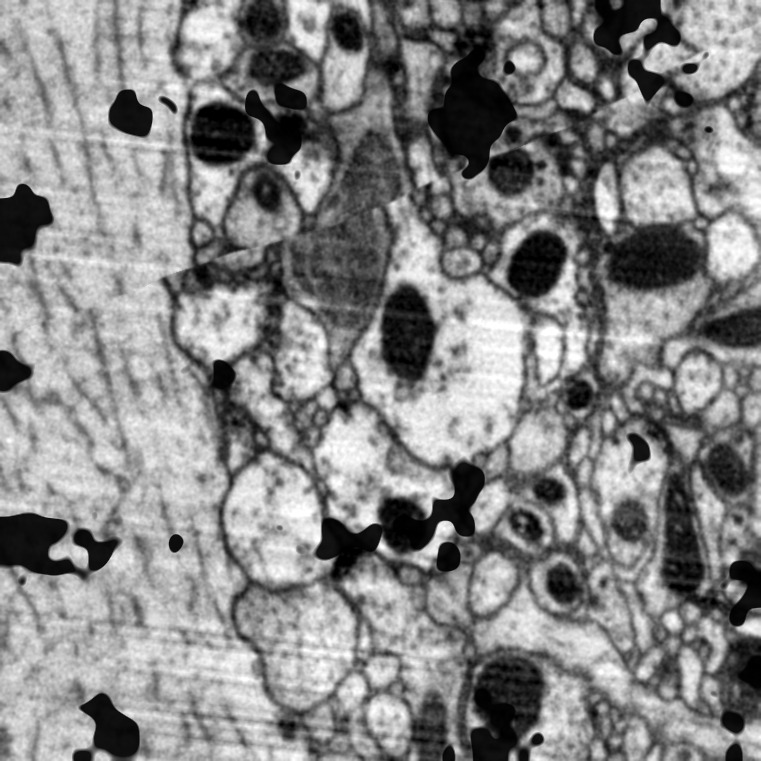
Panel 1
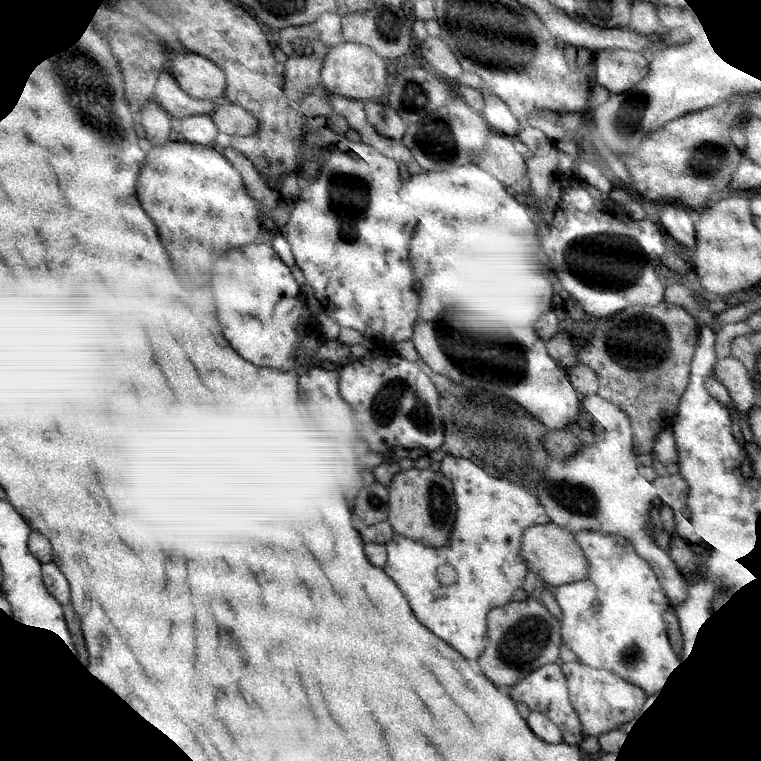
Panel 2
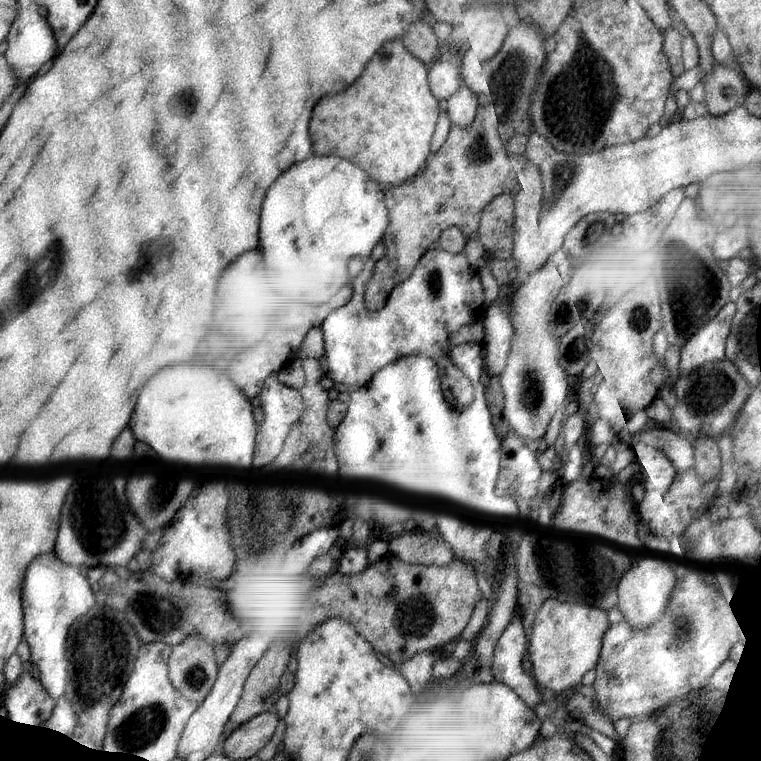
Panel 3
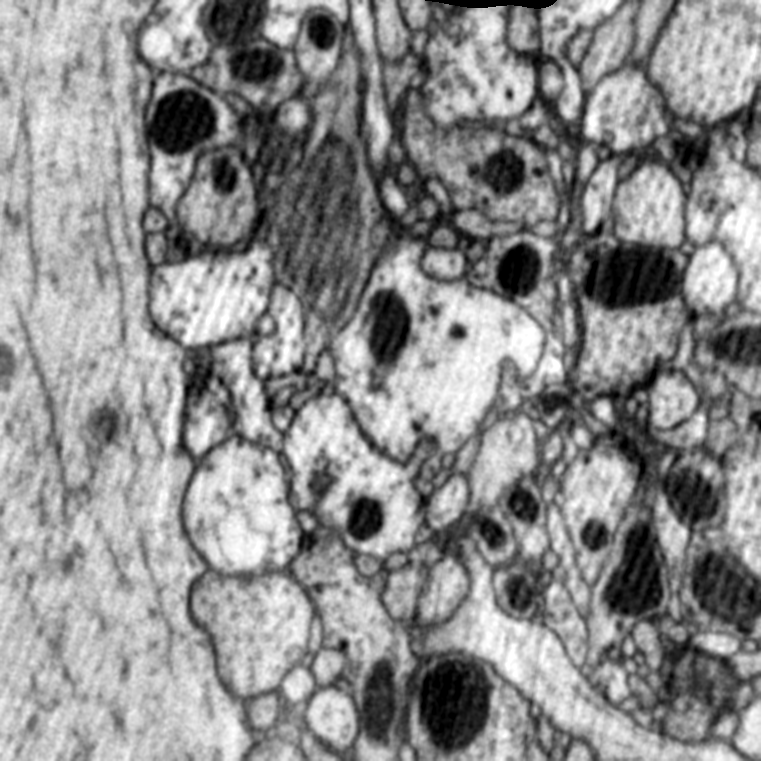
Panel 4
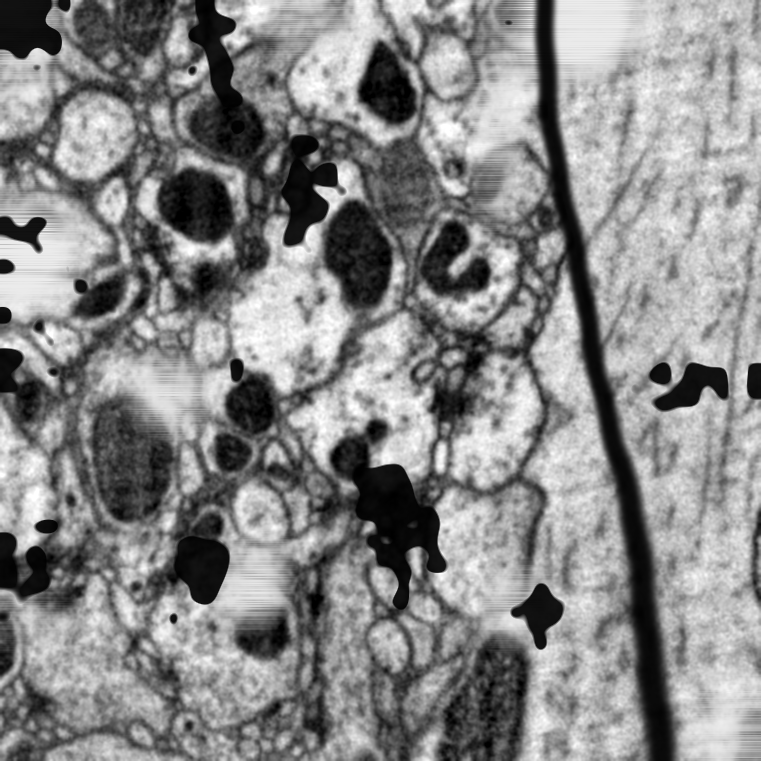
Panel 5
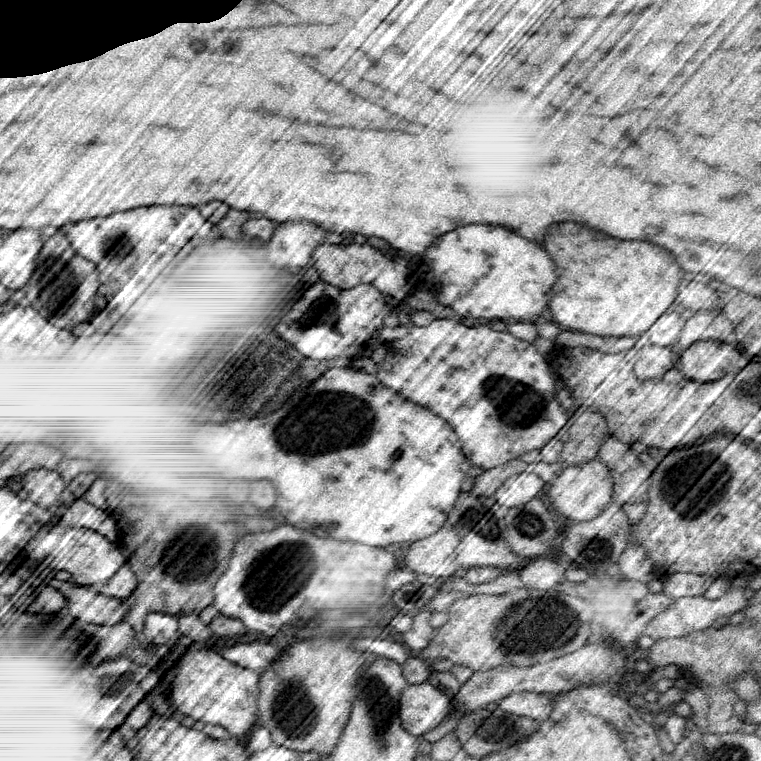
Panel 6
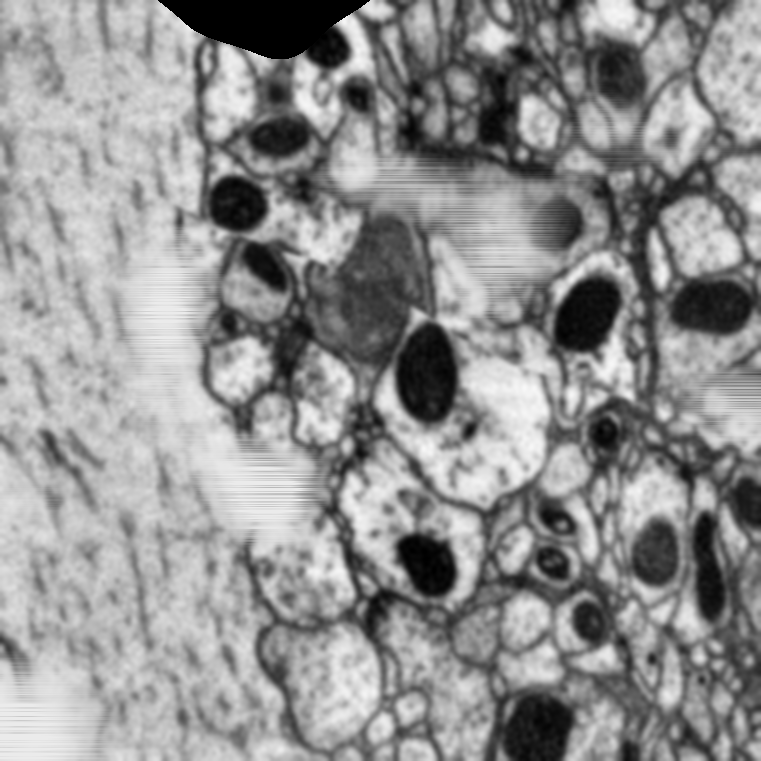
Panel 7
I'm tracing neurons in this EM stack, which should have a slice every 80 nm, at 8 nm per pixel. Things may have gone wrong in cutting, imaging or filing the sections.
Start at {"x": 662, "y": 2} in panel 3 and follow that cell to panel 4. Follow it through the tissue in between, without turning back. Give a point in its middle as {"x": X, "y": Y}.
{"x": 379, "y": 664}

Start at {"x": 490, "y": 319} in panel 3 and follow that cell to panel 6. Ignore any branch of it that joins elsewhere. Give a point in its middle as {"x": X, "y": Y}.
{"x": 520, "y": 489}

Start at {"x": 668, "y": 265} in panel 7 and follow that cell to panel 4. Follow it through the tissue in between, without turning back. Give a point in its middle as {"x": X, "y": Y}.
{"x": 600, "y": 186}

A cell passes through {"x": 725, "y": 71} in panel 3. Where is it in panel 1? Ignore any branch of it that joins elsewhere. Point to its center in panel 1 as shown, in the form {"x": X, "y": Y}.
{"x": 637, "y": 740}

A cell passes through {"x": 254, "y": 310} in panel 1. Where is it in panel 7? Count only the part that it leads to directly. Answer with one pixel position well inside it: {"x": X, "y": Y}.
{"x": 238, "y": 371}

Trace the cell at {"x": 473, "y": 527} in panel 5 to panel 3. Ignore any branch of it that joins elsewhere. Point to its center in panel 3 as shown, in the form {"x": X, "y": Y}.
{"x": 387, "y": 121}

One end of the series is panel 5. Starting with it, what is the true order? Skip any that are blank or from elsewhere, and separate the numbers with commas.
5, 2, 6, 7, 1, 4, 3

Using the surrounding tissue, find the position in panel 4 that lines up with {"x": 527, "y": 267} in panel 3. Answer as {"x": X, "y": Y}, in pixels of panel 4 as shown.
{"x": 446, "y": 569}

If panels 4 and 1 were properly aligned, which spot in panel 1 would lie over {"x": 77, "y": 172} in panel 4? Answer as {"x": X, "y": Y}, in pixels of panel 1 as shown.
{"x": 118, "y": 193}

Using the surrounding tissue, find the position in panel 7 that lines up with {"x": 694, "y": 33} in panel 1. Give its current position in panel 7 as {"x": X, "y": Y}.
{"x": 708, "y": 99}

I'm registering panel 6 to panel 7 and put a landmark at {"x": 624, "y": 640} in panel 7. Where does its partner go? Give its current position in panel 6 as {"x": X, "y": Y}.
{"x": 623, "y": 581}

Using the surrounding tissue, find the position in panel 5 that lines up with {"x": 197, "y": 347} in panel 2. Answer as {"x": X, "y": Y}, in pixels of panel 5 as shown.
{"x": 576, "y": 446}

